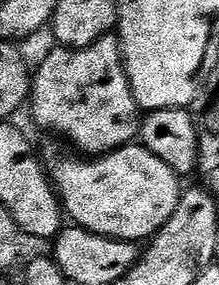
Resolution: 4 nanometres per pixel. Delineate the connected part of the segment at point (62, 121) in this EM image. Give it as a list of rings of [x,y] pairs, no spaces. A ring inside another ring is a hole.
[[[117,36],[101,37],[83,49],[54,47],[54,50],[33,70],[28,109],[34,112],[34,121],[42,129],[63,137],[70,145],[79,149],[79,154],[93,159],[123,149],[140,133],[140,110],[128,83],[126,68],[122,65],[122,48]]]

